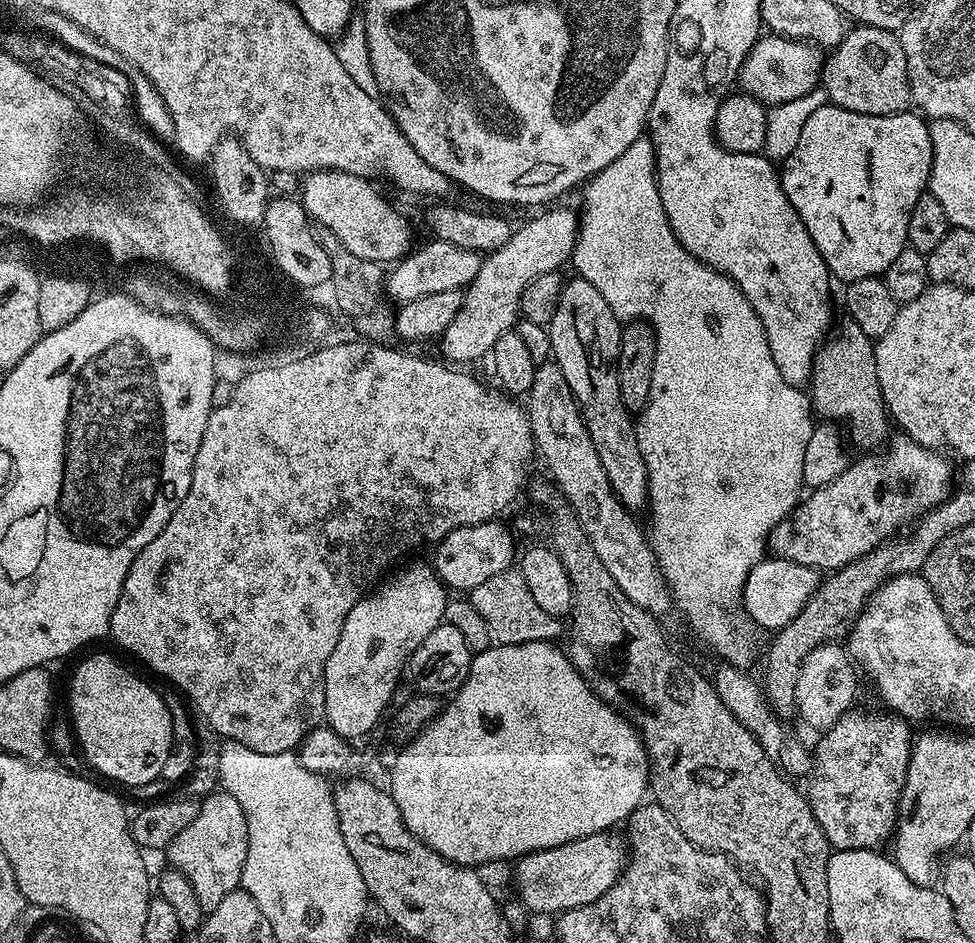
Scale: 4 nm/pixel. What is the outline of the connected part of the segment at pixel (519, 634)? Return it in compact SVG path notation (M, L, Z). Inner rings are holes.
M509 570L502 574L494 574L494 578L486 578L482 586L470 593L474 610L482 614L486 626L490 626L492 639L498 644L521 644L522 642L555 641L560 632L561 621L557 617L546 614L538 602L534 602L530 590L526 587L526 578L518 570Z

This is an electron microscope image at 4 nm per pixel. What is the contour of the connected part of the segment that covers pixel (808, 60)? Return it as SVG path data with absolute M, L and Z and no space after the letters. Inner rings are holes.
M775 34L761 35L740 67L739 91L762 101L766 106L792 102L794 98L814 91L821 83L825 59L825 53L817 45Z

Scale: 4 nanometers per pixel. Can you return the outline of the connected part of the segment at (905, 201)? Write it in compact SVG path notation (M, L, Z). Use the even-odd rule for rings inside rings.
M831 102L814 110L814 114L810 114L810 118L806 118L806 126L802 126L802 134L798 137L798 146L794 146L794 154L790 154L779 169L780 185L786 198L790 198L790 206L794 206L794 210L798 210L798 218L802 218L806 230L810 230L810 238L814 238L814 246L818 246L829 273L837 281L840 279L841 282L847 282L871 276L883 277L890 264L902 254L908 244L910 210L914 210L914 202L918 202L918 198L928 188L928 179L931 177L932 146L928 127L925 117L912 110L889 116L871 116L840 108Z

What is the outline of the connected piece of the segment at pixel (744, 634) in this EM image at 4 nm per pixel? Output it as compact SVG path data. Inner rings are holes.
M645 134L634 138L634 143L625 150L619 158L614 158L614 162L610 162L610 166L606 166L606 170L602 170L598 175L593 176L587 181L586 187L588 189L584 192L584 213L579 213L578 219L580 222L580 233L576 236L576 245L572 251L572 258L570 261L571 267L576 267L575 275L579 279L590 282L598 290L598 294L602 294L602 298L606 298L606 302L610 306L610 310L614 310L616 319L621 322L647 322L652 325L652 329L656 331L656 357L654 358L654 382L650 382L650 398L648 404L645 406L644 411L639 413L638 423L636 424L636 437L638 438L638 446L642 450L642 458L646 462L646 474L648 475L648 498L650 501L650 509L652 508L652 514L654 516L654 524L652 526L652 534L650 530L650 545L653 552L656 554L656 560L660 564L660 571L667 577L668 591L672 594L672 603L677 609L681 608L684 611L684 616L688 619L688 624L692 627L692 632L705 644L708 648L713 648L718 655L721 656L721 661L727 662L732 666L744 666L744 663L752 656L752 651L756 648L756 640L752 637L754 633L754 625L748 618L748 613L744 611L742 607L742 601L744 598L744 583L746 578L752 570L754 570L756 564L765 559L766 552L764 547L769 547L770 537L772 531L785 520L788 515L794 511L796 505L800 503L802 499L802 491L805 487L804 479L802 478L802 461L806 454L806 442L810 442L810 434L814 427L814 404L807 395L804 396L799 387L794 384L788 384L786 378L782 378L782 374L778 374L778 366L774 366L774 358L770 354L770 342L766 342L766 330L762 330L762 322L758 318L758 314L754 314L754 306L750 306L750 302L746 302L746 294L742 294L742 290L729 276L724 276L716 268L711 268L710 265L704 264L695 256L690 254L682 246L682 242L678 242L678 238L674 234L674 230L670 226L670 222L666 218L666 210L662 206L662 198L660 197L660 191L656 185L656 151L652 145L651 135Z

